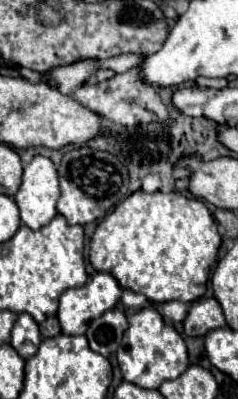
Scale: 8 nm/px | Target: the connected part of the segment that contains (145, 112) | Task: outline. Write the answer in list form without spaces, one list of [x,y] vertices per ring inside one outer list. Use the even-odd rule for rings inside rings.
[[[131,68],[125,74],[113,76],[109,82],[99,82],[97,86],[83,84],[71,94],[71,98],[77,100],[87,110],[101,116],[103,120],[119,122],[125,126],[149,122],[149,118],[165,118],[165,106],[161,106],[159,90],[153,90],[151,86],[145,86],[145,82],[139,80],[139,68]]]

